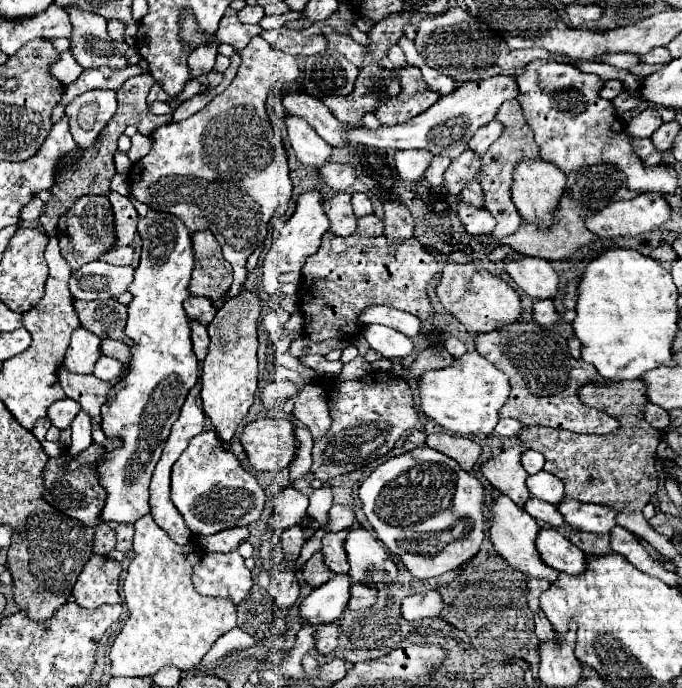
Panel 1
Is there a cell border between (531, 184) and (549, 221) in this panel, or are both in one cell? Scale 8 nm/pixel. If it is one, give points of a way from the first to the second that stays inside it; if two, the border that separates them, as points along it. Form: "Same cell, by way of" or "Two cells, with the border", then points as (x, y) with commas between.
Same cell, by way of (540, 203)

